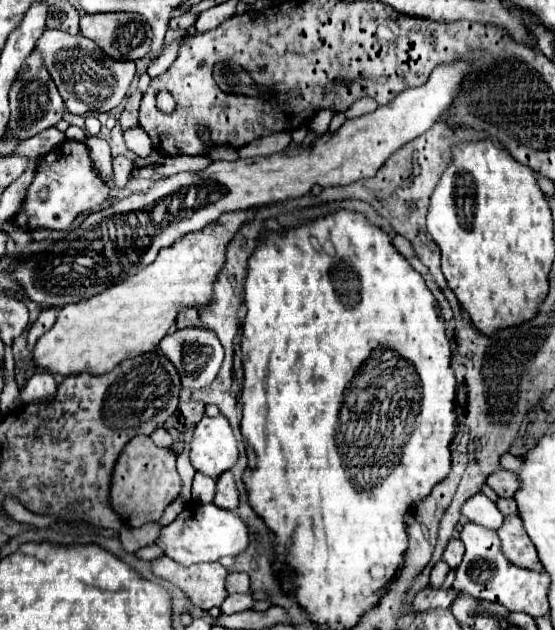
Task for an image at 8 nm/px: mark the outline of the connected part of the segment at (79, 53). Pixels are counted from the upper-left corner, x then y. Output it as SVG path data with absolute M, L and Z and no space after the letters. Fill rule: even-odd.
M46 30L36 44L36 50L42 52L46 68L52 74L52 80L58 86L58 92L70 114L88 116L114 110L124 94L130 88L130 82L136 74L136 66L130 60L114 60L104 54L90 38L82 34L66 34L58 30Z

